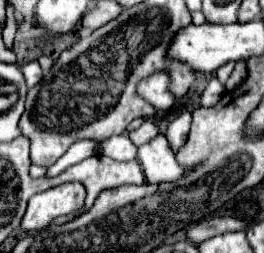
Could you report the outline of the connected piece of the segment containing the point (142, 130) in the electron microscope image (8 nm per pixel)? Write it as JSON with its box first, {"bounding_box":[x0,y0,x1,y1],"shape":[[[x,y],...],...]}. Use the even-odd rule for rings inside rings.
{"bounding_box":[128,120,158,146],"shape":[[[146,120],[138,130],[134,130],[134,132],[130,132],[128,136],[134,140],[134,144],[136,146],[142,146],[142,144],[146,144],[150,138],[154,138],[158,134],[157,125],[151,120]]]}

